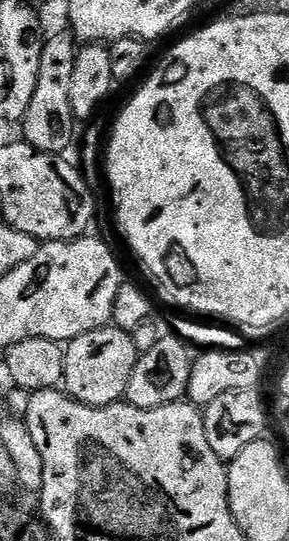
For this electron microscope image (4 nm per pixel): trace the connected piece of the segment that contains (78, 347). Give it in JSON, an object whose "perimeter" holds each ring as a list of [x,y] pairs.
{"perimeter":[[[113,324],[101,326],[98,330],[84,332],[84,336],[76,336],[65,347],[65,351],[62,386],[70,397],[89,406],[110,406],[113,402],[125,399],[128,380],[132,380],[132,368],[136,368],[139,356],[131,331],[121,330]]]}

